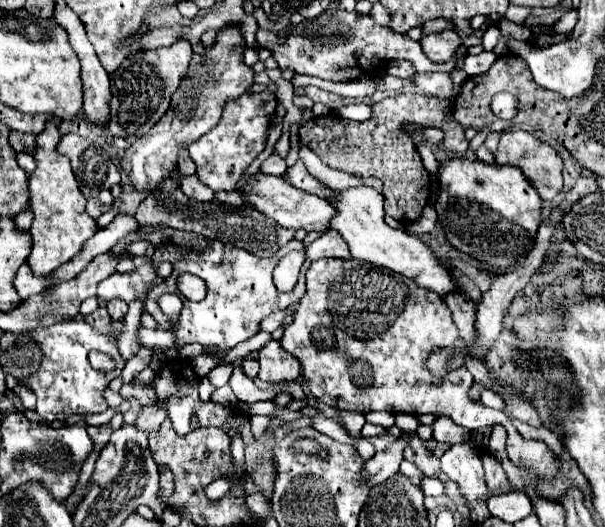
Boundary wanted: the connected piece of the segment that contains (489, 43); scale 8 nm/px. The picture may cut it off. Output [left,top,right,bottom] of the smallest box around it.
[482,25,502,51]

